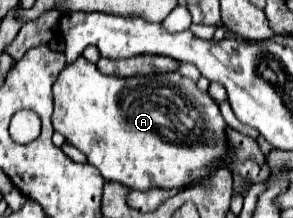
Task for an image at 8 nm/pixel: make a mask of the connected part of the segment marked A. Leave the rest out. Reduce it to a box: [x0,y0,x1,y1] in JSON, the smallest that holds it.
[51,56,231,190]

